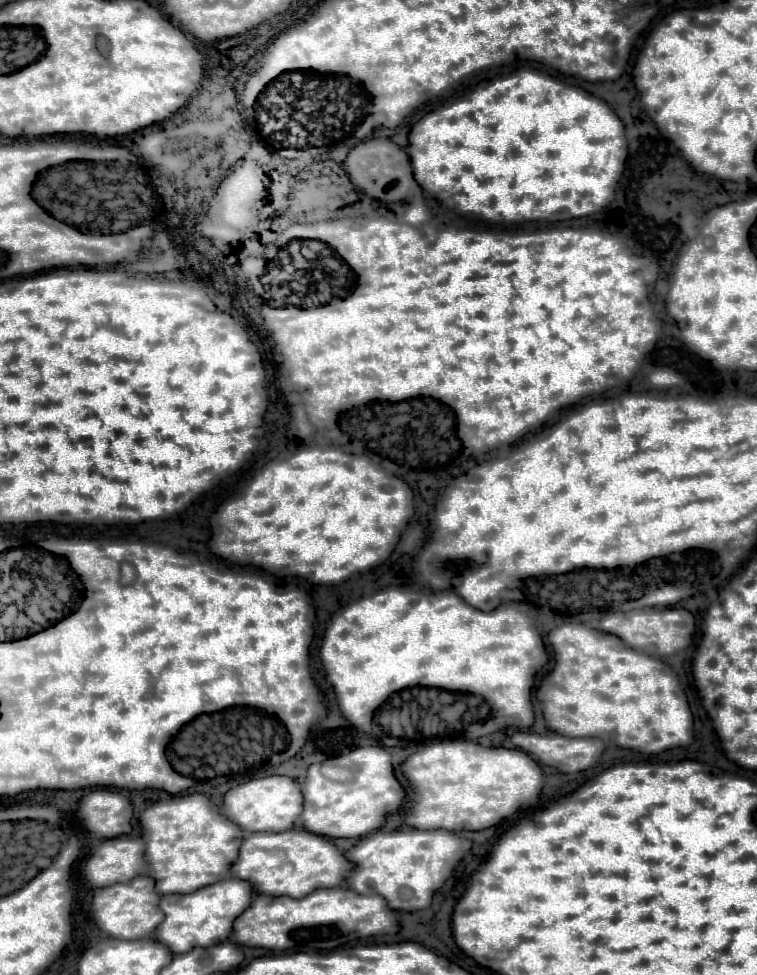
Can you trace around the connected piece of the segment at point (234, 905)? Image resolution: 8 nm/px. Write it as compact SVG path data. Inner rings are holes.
M228 878L214 882L210 886L198 888L192 894L170 894L160 898L160 908L166 914L164 922L160 922L154 930L154 938L162 942L172 954L190 952L196 946L214 946L224 942L232 932L232 922L236 916L244 912L244 908L252 900L252 886L246 880Z

